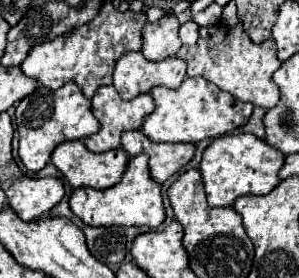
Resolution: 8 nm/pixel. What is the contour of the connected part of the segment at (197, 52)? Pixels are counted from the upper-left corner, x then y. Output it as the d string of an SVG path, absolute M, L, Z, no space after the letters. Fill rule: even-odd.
M222 23L200 29L200 39L194 47L180 47L176 57L188 63L188 77L200 75L210 83L218 85L222 91L228 91L238 101L248 101L254 107L270 109L278 103L280 93L278 85L272 81L272 73L280 67L276 57L276 43L272 39L254 45L248 35L242 31L242 25L224 27Z

